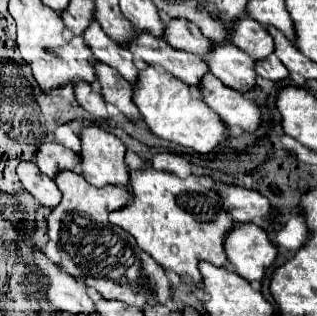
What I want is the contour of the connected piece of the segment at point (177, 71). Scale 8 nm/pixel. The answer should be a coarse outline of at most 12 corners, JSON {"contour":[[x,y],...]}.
{"contour":[[136,35],[136,65],[162,65],[190,87],[210,73],[202,57]]}

